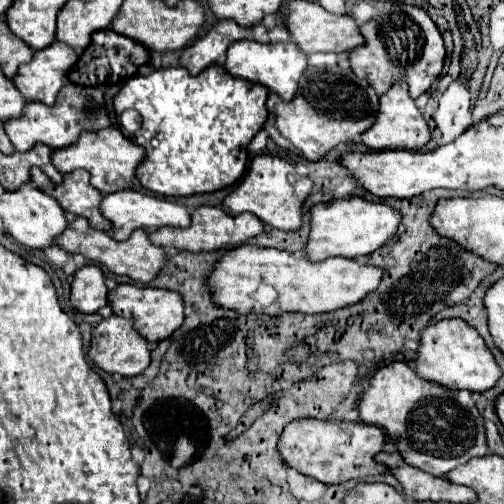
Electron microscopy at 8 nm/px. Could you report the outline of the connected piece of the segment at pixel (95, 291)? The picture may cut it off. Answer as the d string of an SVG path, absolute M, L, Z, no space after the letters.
M85 266L75 272L71 282L71 304L85 314L109 306L109 288L99 266Z

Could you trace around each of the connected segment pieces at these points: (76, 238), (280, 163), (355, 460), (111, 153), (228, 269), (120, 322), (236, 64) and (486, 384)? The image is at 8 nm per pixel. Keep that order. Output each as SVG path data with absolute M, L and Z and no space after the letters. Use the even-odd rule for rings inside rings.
M73 216L69 220L69 228L57 238L57 244L61 248L65 248L69 254L83 254L87 256L89 260L97 262L97 264L103 264L107 266L113 274L121 274L121 276L129 276L131 280L135 282L143 282L143 284L149 284L167 264L167 254L165 250L161 250L159 246L155 246L151 240L149 240L149 232L147 230L137 230L133 232L133 236L125 242L117 242L113 240L107 232L101 232L101 230L95 230L87 224L85 218L81 216Z
M255 156L247 174L235 186L235 190L223 200L223 210L229 216L243 212L255 214L263 224L277 230L299 230L303 224L303 204L313 190L313 182L307 176L299 176L295 168L279 156Z
M305 418L305 420L295 420L283 430L279 440L279 452L291 468L331 486L387 472L387 466L375 462L375 454L383 450L385 440L387 440L385 432L373 424Z
M107 128L99 132L83 132L77 144L65 150L53 152L53 164L61 174L69 174L77 168L83 168L91 172L91 184L103 194L113 194L113 192L131 188L131 182L135 180L135 170L143 160L145 160L145 150L133 144L131 140L127 140L117 128Z
M237 246L229 250L217 264L217 268L209 274L209 288L213 300L223 306L243 314L257 312L279 316L281 312L331 312L349 304L357 304L369 292L377 290L381 284L385 270L371 264L359 264L353 258L327 258L321 262L313 262L303 254L291 254L277 248L261 248L261 246ZM267 286L275 292L275 300L269 304L261 302L261 288Z
M117 314L101 320L93 328L93 344L89 356L101 370L119 376L137 376L151 364L151 350L147 346L147 340L137 332L133 320L127 320Z
M241 40L241 42L235 42L233 46L229 46L225 70L231 76L267 86L269 90L277 92L283 100L293 100L293 94L297 94L297 88L299 88L299 78L307 70L307 64L309 64L307 60L309 58L305 56L305 52L301 52L297 48L297 44L293 44L293 42L261 44L255 40Z
M461 318L441 320L421 332L421 346L417 350L415 370L421 378L445 384L447 388L465 388L471 392L485 392L501 378L501 368L495 356L479 336L479 332Z

